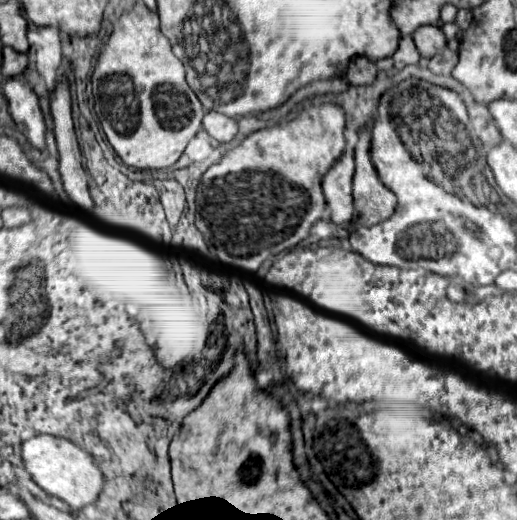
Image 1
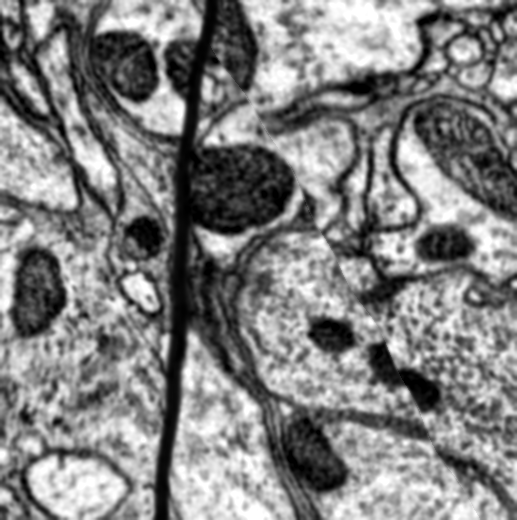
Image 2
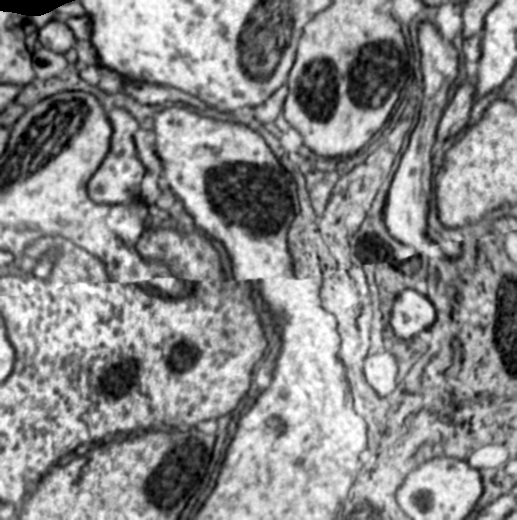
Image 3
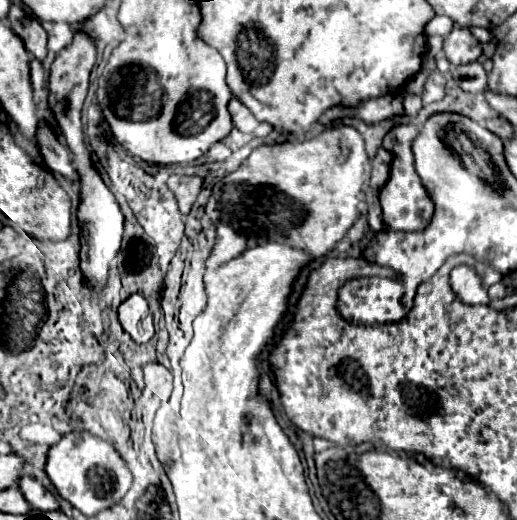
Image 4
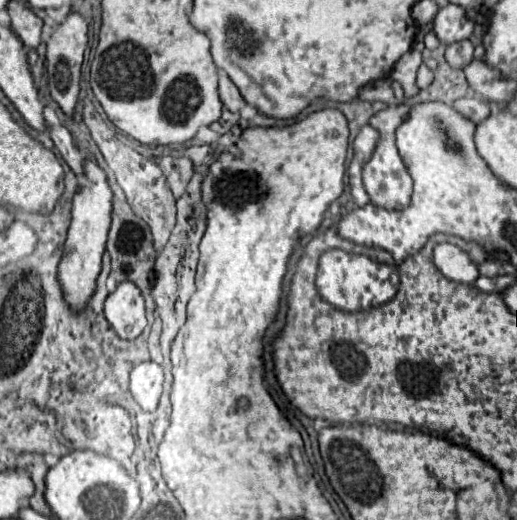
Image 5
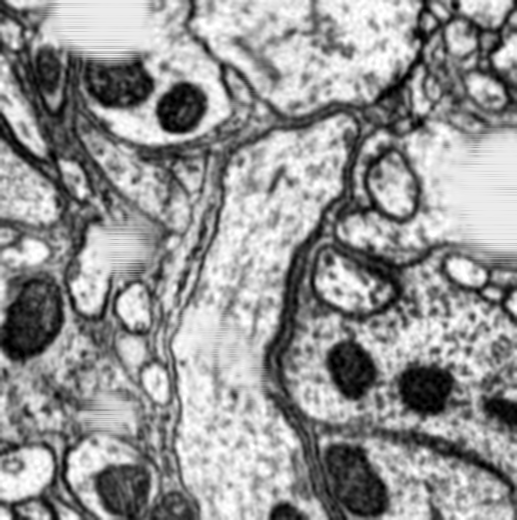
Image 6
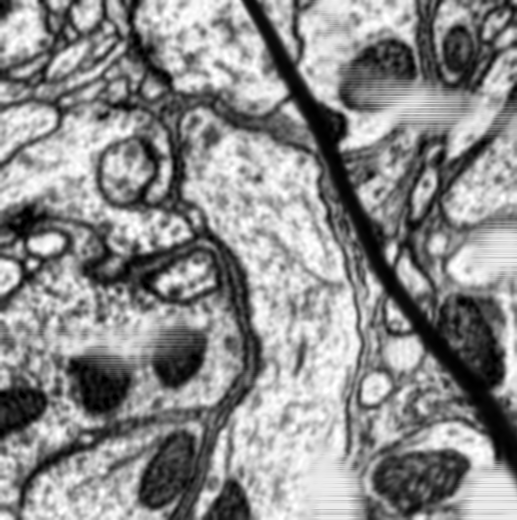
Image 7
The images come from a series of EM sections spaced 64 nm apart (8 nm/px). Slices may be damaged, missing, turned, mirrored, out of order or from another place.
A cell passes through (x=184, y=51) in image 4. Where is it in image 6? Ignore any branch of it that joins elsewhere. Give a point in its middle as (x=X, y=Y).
(x=140, y=74)

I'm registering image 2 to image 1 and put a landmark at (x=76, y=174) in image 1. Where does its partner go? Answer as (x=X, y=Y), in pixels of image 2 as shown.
(x=81, y=132)

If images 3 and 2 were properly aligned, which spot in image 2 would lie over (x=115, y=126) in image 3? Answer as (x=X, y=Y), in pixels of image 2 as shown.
(x=396, y=144)

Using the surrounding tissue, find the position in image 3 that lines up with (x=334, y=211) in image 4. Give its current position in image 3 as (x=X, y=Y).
(x=189, y=184)

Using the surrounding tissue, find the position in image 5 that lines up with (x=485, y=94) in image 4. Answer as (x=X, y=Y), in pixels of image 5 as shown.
(x=469, y=75)

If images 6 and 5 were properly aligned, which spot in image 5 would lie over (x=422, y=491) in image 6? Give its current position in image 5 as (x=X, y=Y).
(x=420, y=478)

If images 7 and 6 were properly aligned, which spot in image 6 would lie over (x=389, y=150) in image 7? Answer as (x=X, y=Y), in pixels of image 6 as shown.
(x=116, y=151)

